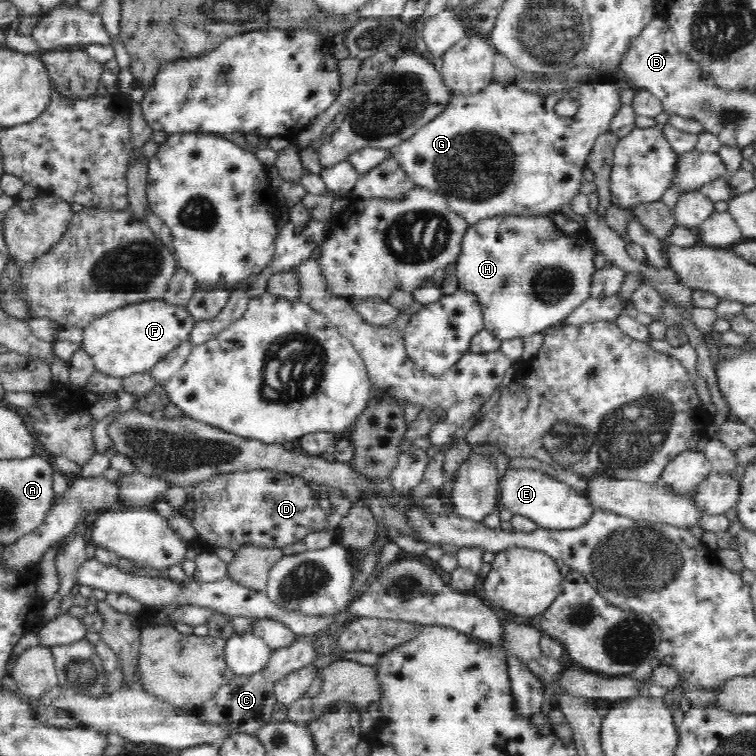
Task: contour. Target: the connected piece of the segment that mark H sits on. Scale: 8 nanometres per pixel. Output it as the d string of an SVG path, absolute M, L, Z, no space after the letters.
M550 214L547 215L500 215L496 218L490 218L487 221L482 221L476 226L470 226L468 234L464 236L462 243L462 252L459 256L459 261L456 263L456 276L459 280L459 290L466 294L472 294L477 297L480 302L480 307L483 310L484 326L488 333L496 337L496 340L503 343L512 339L522 339L532 334L546 332L548 329L566 324L567 316L570 316L576 308L582 306L588 298L592 298L592 283L595 277L596 267L595 258L596 245L594 241L588 238L588 244L582 244L578 240L574 240L574 235L566 236L562 233L559 226L550 219Z

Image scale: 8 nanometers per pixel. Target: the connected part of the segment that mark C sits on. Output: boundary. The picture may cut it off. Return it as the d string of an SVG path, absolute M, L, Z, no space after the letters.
M300 637L298 644L288 648L288 650L280 650L280 652L272 653L272 658L268 662L268 666L258 674L252 677L236 678L228 684L222 686L216 696L208 700L199 710L192 712L198 718L198 723L206 723L210 727L218 727L226 733L226 738L233 734L250 735L256 737L260 729L267 727L267 724L272 722L272 714L274 714L274 706L276 700L274 698L273 688L280 680L304 670L304 668L312 666L312 663L317 659L312 642L316 637Z

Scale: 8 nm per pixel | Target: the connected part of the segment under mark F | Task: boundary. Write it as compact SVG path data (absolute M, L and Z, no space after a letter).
M163 300L144 302L112 311L92 321L83 330L81 348L92 359L96 371L109 377L126 378L148 373L179 344L189 340L193 328L192 317L184 307L171 306Z

